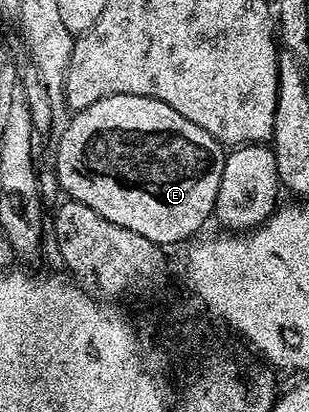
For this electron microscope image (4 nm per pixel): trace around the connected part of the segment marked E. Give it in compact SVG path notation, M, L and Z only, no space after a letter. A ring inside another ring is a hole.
M138 94L102 98L73 116L76 117L65 126L56 148L56 176L64 187L65 197L90 206L90 210L98 210L102 218L161 246L191 241L197 235L195 232L210 220L216 211L226 148L206 134L202 126L194 126L190 118L182 118L166 102Z

